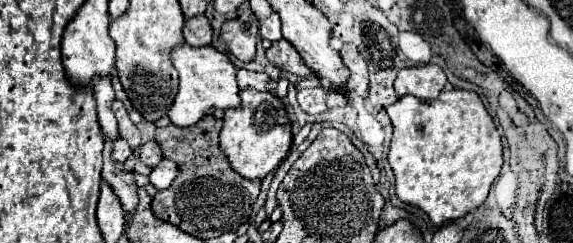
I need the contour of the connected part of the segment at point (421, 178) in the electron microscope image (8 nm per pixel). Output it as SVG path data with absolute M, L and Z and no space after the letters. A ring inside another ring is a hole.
M448 89L442 91L434 101L420 101L418 97L406 95L386 111L394 125L388 163L396 177L394 185L400 201L420 207L436 227L464 217L468 211L480 207L486 201L490 185L502 169L502 141L482 99L474 91Z

